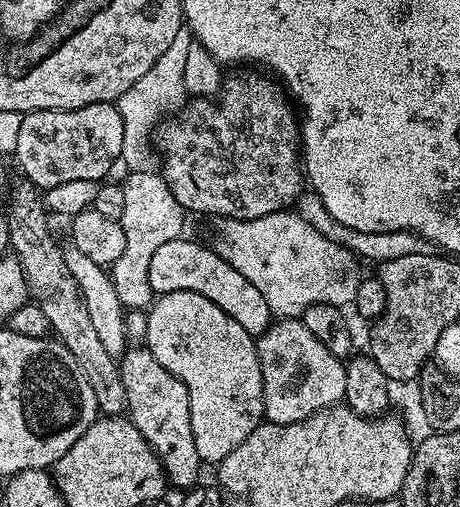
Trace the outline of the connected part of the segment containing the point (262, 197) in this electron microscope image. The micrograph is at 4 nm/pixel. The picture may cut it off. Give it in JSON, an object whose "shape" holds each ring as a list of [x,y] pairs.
{"shape":[[[267,74],[264,75],[240,75],[237,79],[232,80],[229,78],[223,84],[215,101],[209,101],[204,97],[193,98],[192,104],[189,102],[183,108],[183,111],[185,110],[184,116],[177,123],[168,121],[159,128],[158,134],[160,133],[160,136],[157,139],[155,136],[154,143],[157,148],[160,146],[160,151],[164,154],[162,176],[166,185],[169,186],[170,193],[174,193],[174,201],[178,201],[178,205],[182,205],[185,212],[197,211],[200,215],[220,215],[219,217],[224,219],[257,219],[258,217],[266,217],[275,211],[291,208],[299,200],[302,188],[306,183],[305,176],[302,174],[302,127],[298,122],[297,112],[290,102],[289,92],[275,78],[269,77]]]}

